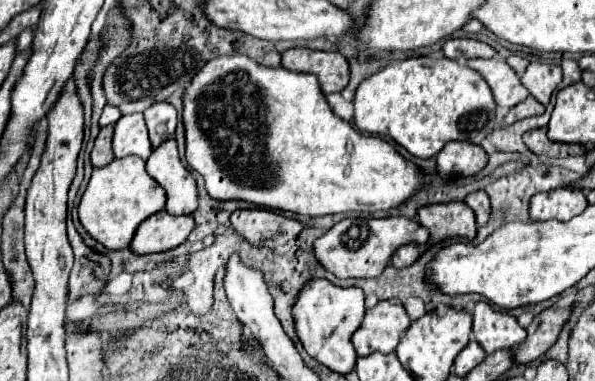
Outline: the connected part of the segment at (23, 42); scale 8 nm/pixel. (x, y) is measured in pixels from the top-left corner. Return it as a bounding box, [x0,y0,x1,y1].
[16,28,33,53]

